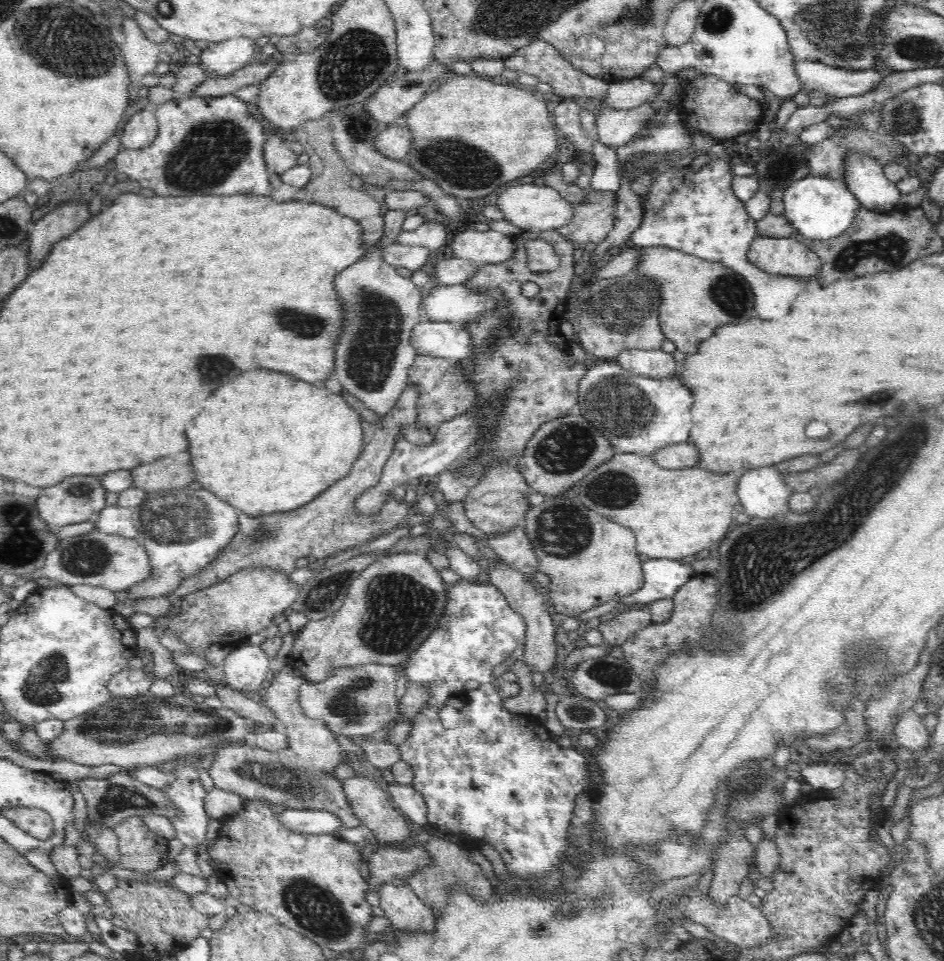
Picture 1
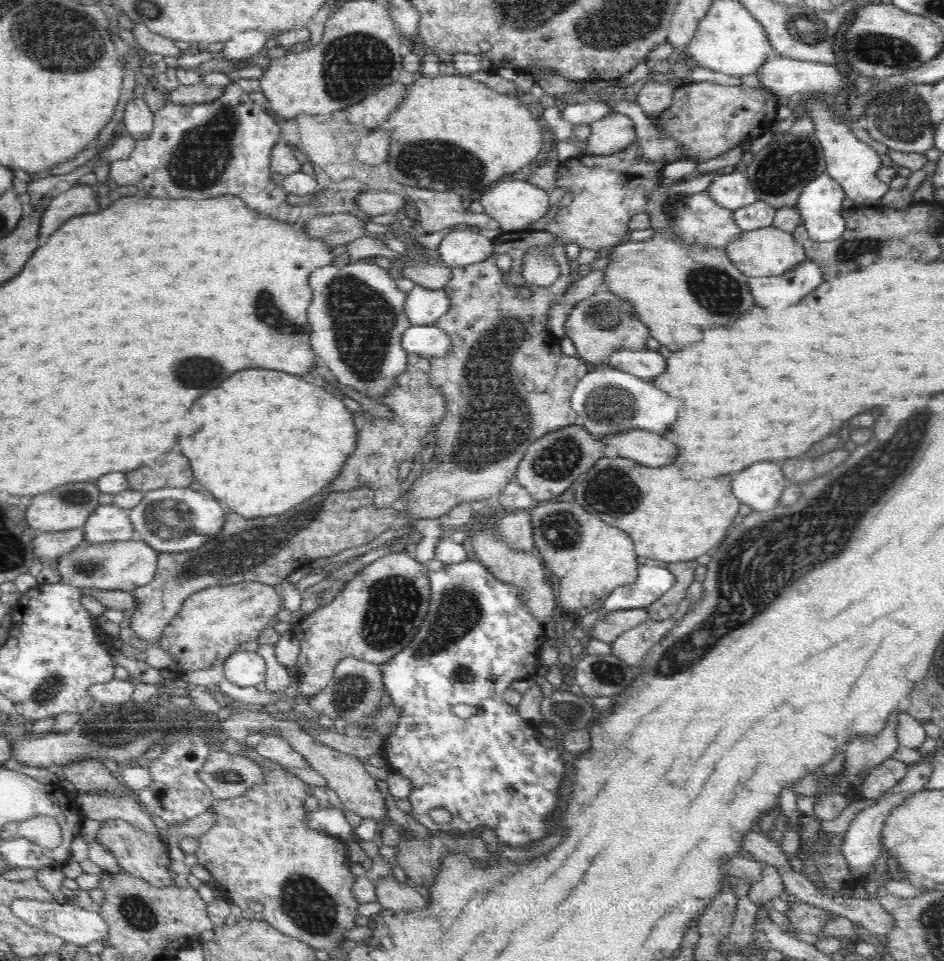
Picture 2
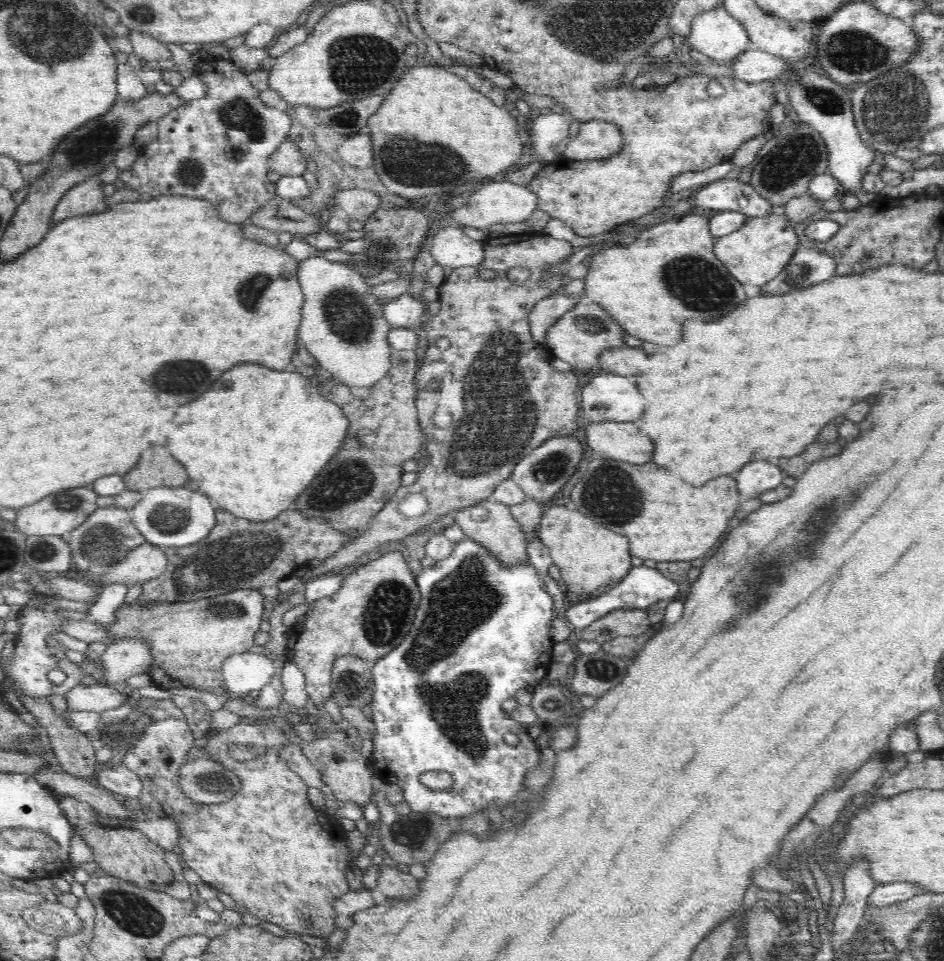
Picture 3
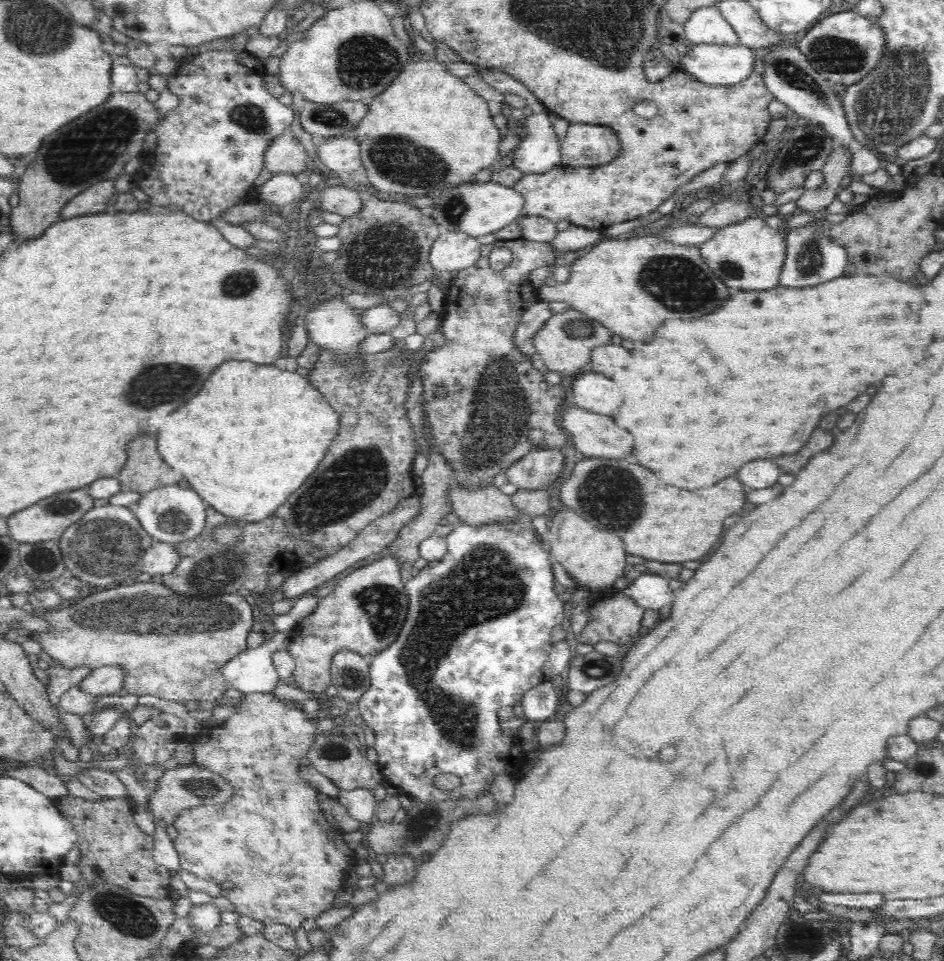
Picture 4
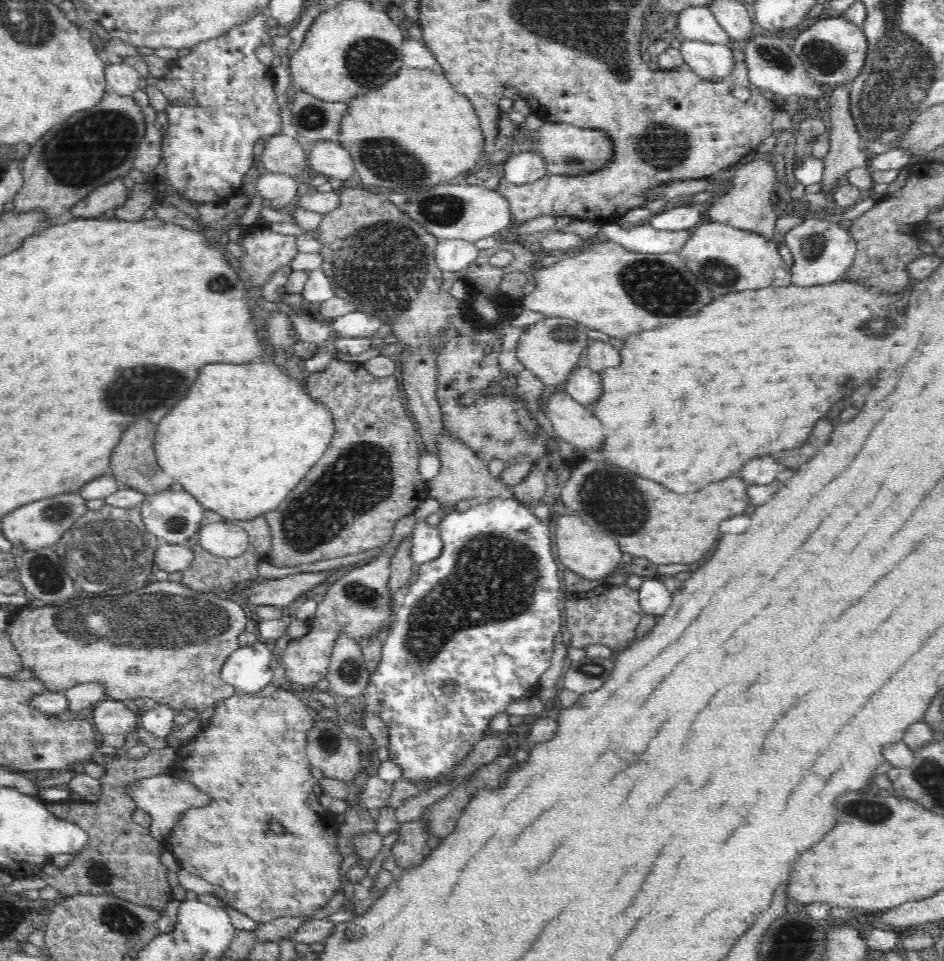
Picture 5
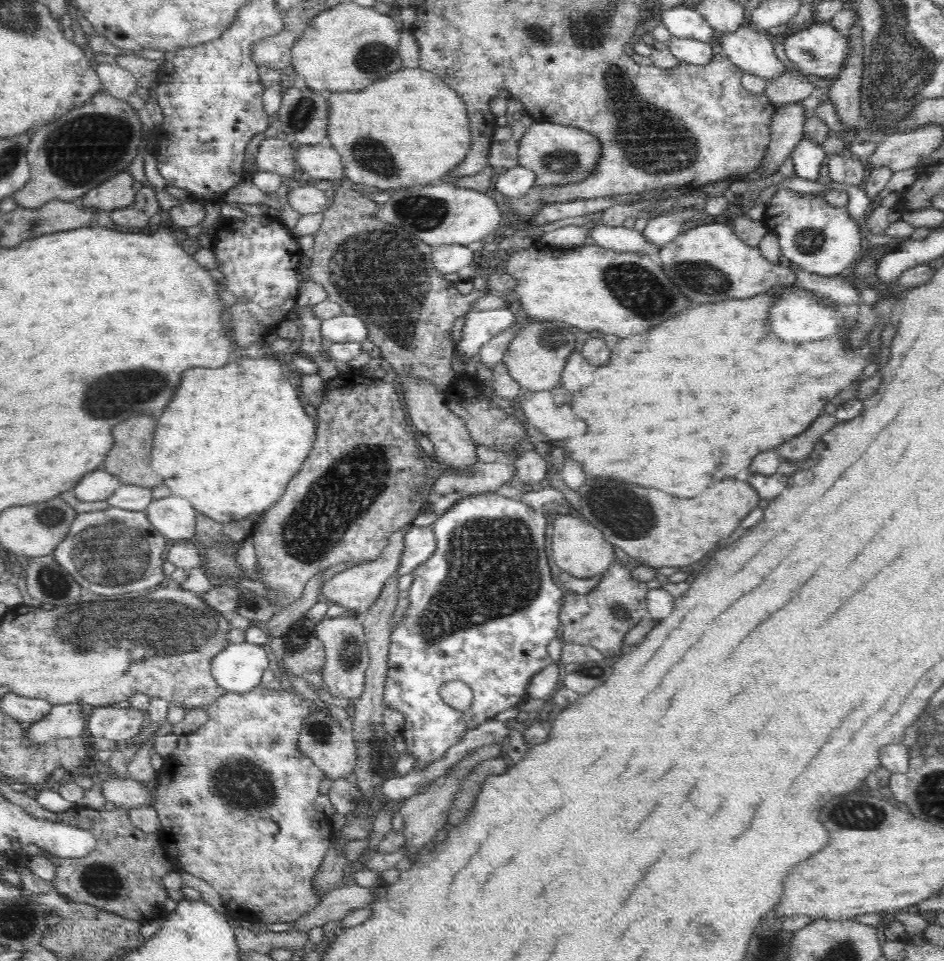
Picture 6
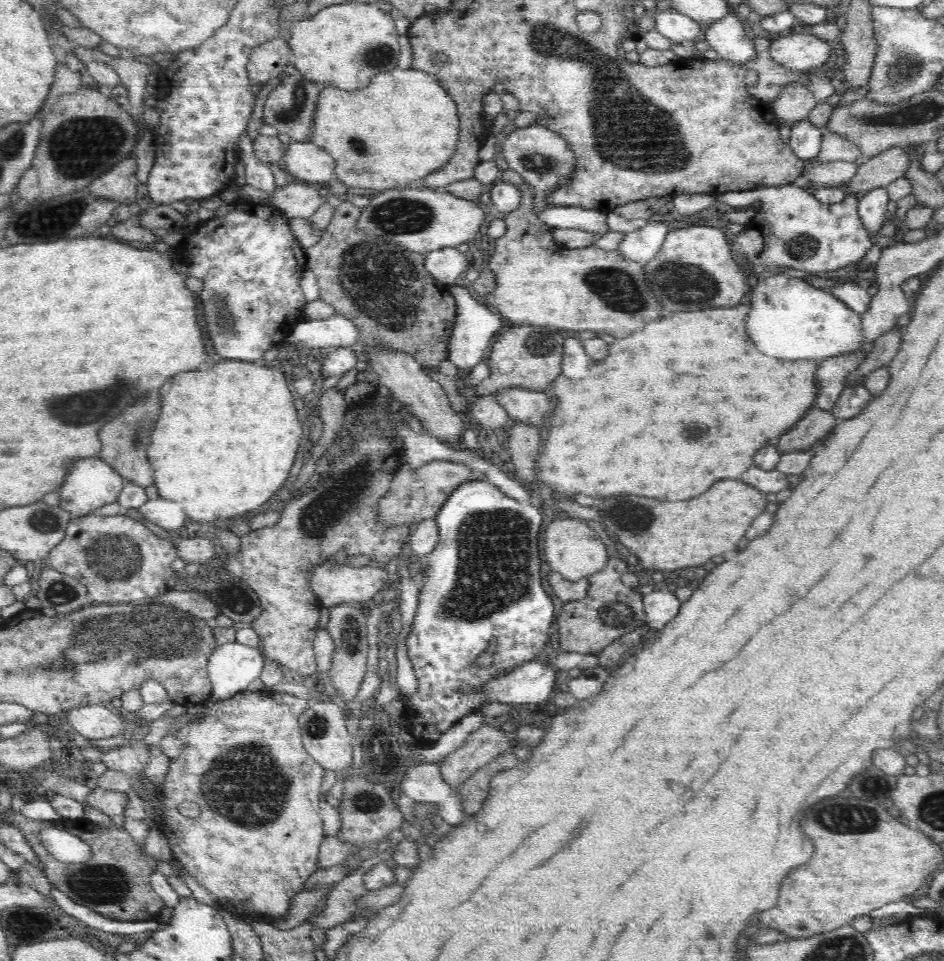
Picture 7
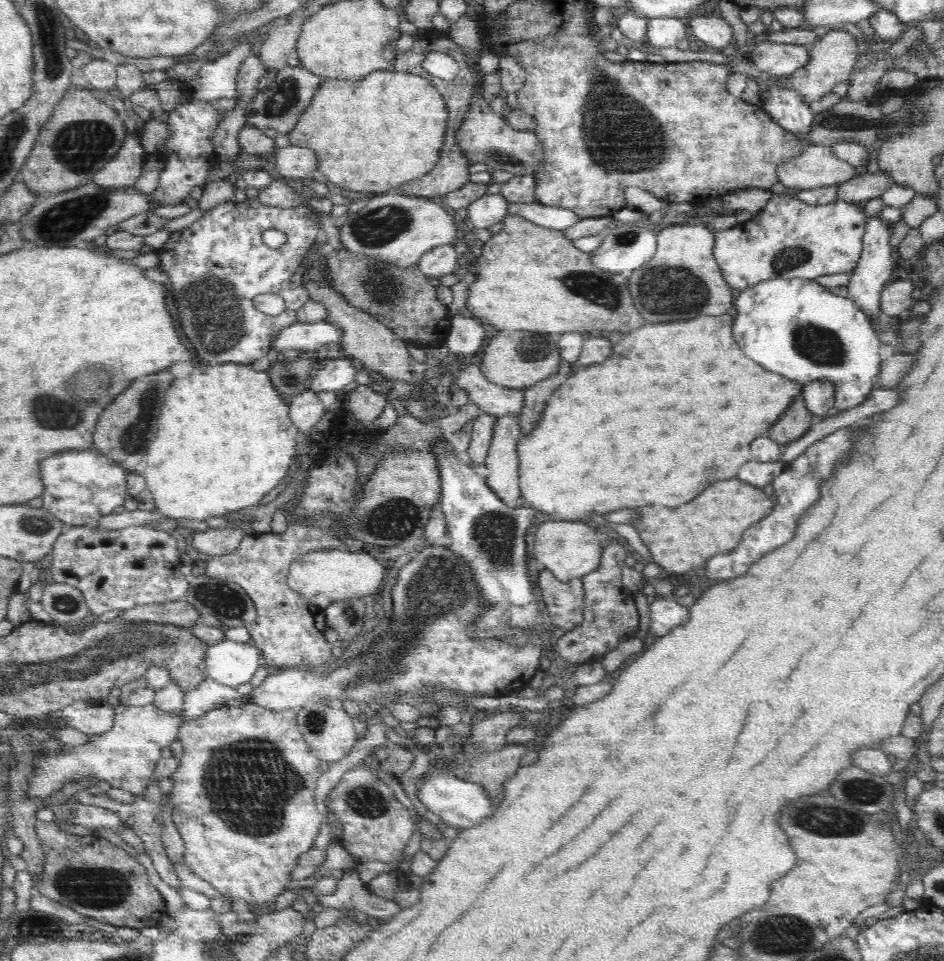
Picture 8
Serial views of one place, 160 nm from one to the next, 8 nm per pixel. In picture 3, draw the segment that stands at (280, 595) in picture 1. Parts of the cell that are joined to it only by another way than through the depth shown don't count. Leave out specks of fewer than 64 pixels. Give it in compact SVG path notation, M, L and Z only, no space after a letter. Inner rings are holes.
M249 588L236 589L220 596L193 600L188 602L169 604L161 602L156 606L140 606L136 603L122 604L116 610L115 623L102 626L113 639L110 643L118 642L122 638L144 638L149 643L153 661L148 665L145 673L164 690L172 688L222 688L225 680L221 671L222 663L232 654L246 652L254 646L254 634L258 632L264 612L264 599L260 591Z

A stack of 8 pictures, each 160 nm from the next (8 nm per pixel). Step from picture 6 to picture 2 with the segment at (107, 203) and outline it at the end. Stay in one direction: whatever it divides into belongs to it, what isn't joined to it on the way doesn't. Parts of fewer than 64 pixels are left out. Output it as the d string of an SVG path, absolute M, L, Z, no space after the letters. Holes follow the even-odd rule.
M75 184L52 200L49 199L40 222L38 246L42 246L70 218L97 213L98 208L98 195L91 185Z

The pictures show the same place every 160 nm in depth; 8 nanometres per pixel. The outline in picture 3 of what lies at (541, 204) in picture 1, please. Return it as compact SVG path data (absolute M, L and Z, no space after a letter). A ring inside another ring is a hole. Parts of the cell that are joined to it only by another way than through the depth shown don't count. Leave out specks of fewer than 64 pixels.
M488 180L479 190L468 196L466 204L460 208L451 209L447 214L456 226L488 229L492 224L510 224L526 220L537 208L538 197L528 186L513 183L509 180Z

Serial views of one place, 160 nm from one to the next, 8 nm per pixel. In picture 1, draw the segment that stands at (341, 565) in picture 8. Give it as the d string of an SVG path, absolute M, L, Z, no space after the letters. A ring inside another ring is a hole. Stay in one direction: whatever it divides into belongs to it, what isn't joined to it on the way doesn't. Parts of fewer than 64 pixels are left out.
M404 552L392 555L382 555L376 562L372 562L368 568L365 568L356 580L352 582L350 588L348 589L346 598L344 599L344 604L336 614L333 616L328 616L327 618L322 618L322 620L309 620L303 628L299 630L299 632L295 635L294 638L294 646L292 648L292 652L290 652L291 656L289 657L289 662L287 666L291 669L298 671L305 680L309 680L310 682L318 683L324 682L326 678L328 678L332 674L332 670L341 669L343 666L358 666L358 665L369 665L370 663L378 663L382 665L404 665L406 661L408 661L408 656L426 640L426 636L432 632L432 630L436 629L438 618L442 618L442 614L444 614L444 608L446 608L445 604L448 601L449 595L447 590L447 585L444 583L442 577L440 577L440 573L434 566L430 565L428 559L425 554L420 552Z

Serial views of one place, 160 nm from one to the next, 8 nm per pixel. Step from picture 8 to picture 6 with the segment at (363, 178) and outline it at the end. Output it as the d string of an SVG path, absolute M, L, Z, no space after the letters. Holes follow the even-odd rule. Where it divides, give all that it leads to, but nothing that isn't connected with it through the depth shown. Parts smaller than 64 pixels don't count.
M420 67L398 69L366 90L326 94L326 99L329 104L326 142L341 156L345 178L356 184L391 192L400 186L434 183L434 180L456 169L470 150L472 134L463 97L437 74Z

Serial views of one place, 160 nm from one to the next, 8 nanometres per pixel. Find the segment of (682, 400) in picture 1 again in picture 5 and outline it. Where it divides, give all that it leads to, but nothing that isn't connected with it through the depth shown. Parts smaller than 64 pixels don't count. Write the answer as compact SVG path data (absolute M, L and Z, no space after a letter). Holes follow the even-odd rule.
M587 367L574 368L561 388L574 398L575 402L584 406L590 406L590 402L596 402L602 394L600 374Z

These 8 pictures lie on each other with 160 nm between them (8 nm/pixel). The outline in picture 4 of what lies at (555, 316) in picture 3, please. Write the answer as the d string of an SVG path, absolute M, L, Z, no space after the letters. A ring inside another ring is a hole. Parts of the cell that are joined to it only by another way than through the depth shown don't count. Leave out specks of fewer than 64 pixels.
M538 301L530 306L528 310L525 310L521 321L516 327L516 334L514 334L514 347L516 347L516 350L526 354L528 359L532 359L532 367L542 375L546 375L549 371L541 360L540 354L536 351L532 340L534 340L538 330L542 328L545 320L552 316L548 307L549 303Z

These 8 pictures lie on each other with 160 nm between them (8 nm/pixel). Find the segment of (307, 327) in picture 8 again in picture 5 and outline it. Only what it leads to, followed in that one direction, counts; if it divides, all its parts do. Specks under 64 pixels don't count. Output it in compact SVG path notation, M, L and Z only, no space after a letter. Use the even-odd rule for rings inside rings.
M358 310L338 316L331 321L338 337L372 337L383 325L375 316L368 316Z

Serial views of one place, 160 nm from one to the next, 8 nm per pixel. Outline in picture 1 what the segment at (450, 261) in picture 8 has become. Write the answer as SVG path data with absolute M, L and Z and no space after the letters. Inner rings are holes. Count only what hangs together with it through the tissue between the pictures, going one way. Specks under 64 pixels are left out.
M462 229L452 239L451 250L454 257L465 258L482 265L505 261L515 251L512 235L492 229L484 232Z

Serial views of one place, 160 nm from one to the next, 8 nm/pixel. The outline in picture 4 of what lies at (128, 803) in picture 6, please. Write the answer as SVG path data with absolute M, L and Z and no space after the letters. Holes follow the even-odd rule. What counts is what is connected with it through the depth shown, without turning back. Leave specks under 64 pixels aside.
M197 764L179 765L176 768L168 769L157 780L155 791L149 794L147 803L151 818L156 824L161 824L171 831L178 815L183 810L190 810L196 806L204 804L206 808L212 808L212 804L222 804L232 796L232 788L228 786L229 782L216 774L212 770L206 770L197 766Z

